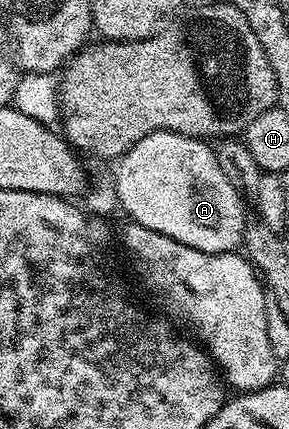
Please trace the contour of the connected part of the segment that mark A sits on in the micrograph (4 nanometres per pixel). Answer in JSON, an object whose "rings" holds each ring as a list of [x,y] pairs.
{"rings":[[[176,131],[149,133],[149,137],[141,137],[133,149],[122,155],[117,166],[119,168],[113,178],[115,197],[118,206],[124,207],[134,222],[157,233],[165,233],[165,237],[173,237],[173,241],[181,241],[181,245],[189,245],[205,253],[235,251],[238,243],[240,246],[244,242],[249,227],[247,215],[243,212],[244,196],[240,195],[221,169],[210,142]]]}

